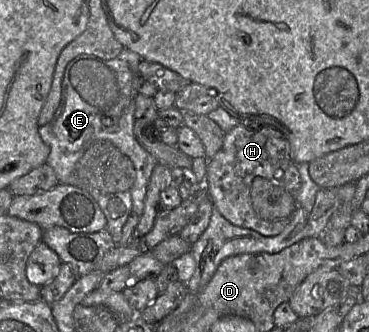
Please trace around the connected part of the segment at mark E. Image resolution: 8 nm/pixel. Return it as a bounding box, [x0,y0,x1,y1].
[39,48,156,244]

